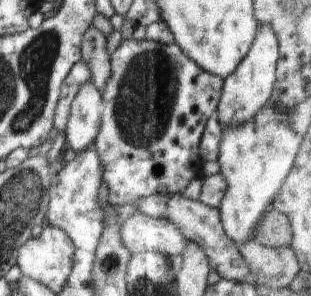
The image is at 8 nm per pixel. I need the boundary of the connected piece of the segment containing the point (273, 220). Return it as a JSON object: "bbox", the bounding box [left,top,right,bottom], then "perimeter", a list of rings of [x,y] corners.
{"bbox":[252,207,292,247],"perimeter":[[[270,207],[255,229],[252,239],[266,247],[290,247],[292,229],[288,217]]]}

